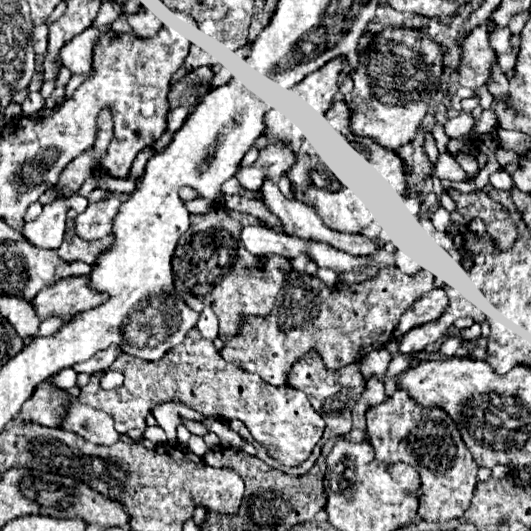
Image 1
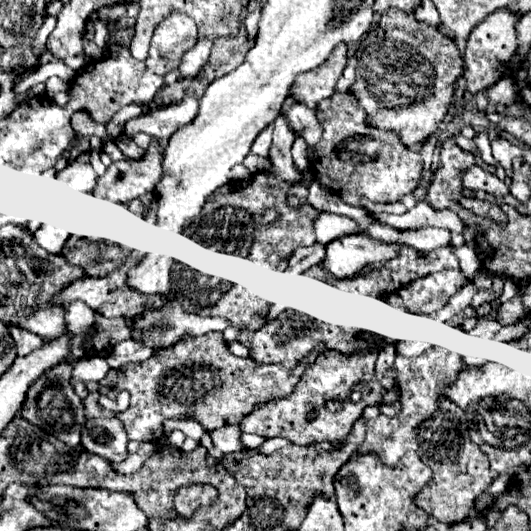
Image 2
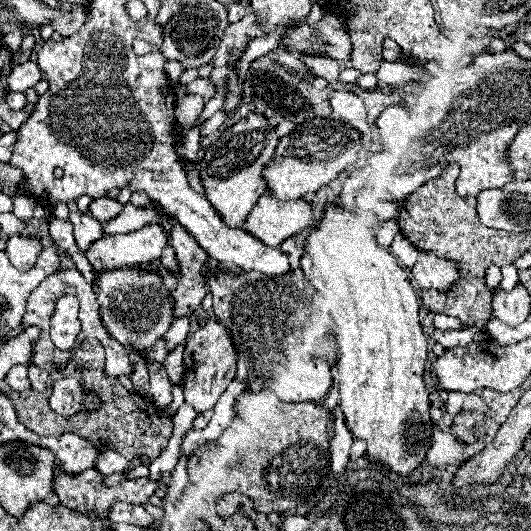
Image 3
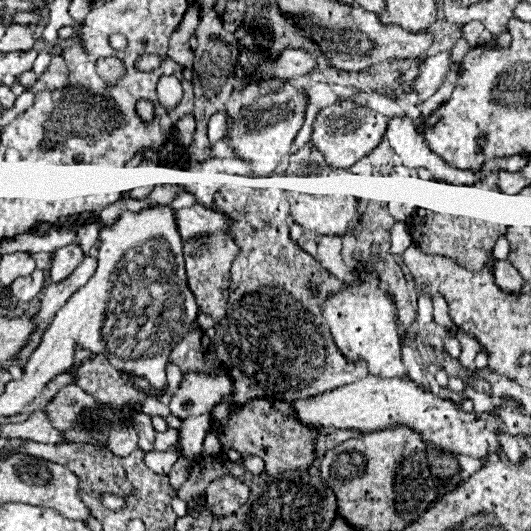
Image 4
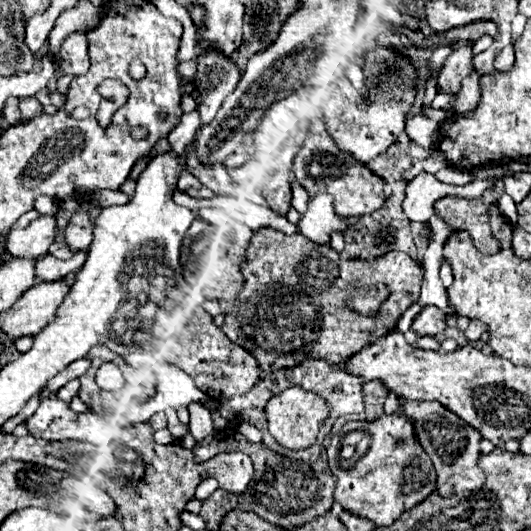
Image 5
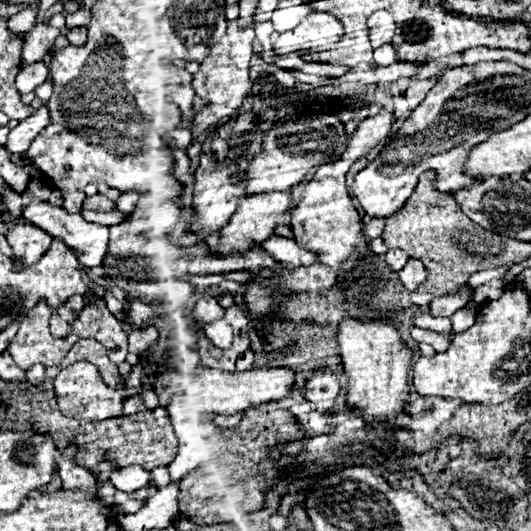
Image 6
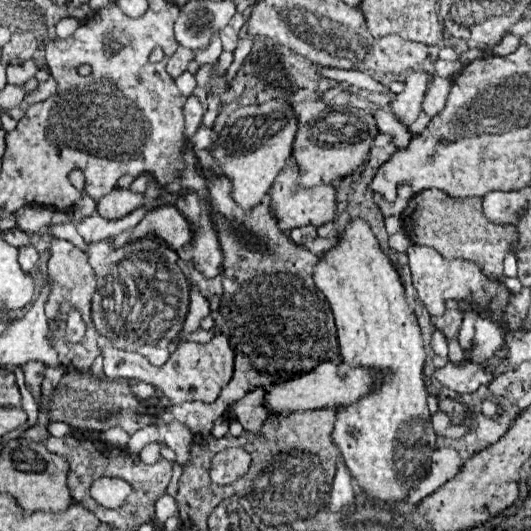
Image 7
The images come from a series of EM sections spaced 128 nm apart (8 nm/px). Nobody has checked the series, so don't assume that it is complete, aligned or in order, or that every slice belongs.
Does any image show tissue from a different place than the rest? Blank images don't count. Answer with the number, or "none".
none

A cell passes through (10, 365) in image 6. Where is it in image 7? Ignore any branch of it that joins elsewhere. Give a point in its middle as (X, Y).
(33, 372)

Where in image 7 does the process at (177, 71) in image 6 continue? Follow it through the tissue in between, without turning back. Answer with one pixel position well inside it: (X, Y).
(211, 79)

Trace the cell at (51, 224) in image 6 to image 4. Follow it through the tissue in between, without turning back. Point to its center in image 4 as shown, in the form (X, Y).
(199, 220)

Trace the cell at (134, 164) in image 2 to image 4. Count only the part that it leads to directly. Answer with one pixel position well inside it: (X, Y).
(65, 263)

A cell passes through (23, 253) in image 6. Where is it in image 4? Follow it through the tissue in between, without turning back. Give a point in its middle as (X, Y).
(25, 289)

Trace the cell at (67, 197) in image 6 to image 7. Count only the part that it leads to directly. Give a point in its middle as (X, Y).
(94, 229)

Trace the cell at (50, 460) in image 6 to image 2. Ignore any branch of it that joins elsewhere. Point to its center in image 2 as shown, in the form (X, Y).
(108, 513)

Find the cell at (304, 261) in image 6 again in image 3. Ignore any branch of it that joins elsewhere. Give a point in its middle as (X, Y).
(108, 121)

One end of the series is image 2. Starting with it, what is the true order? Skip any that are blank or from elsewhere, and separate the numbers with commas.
2, 1, 5, 4, 7, 3, 6

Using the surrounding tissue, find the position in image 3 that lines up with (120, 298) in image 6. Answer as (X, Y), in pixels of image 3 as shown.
(115, 298)

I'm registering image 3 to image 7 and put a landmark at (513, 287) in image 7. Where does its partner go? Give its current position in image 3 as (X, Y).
(517, 280)

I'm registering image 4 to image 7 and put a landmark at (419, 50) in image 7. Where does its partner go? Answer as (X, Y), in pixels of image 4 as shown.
(420, 41)

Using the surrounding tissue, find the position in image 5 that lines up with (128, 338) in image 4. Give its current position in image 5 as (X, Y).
(126, 330)

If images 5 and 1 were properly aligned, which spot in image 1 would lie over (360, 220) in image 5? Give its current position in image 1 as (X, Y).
(347, 238)

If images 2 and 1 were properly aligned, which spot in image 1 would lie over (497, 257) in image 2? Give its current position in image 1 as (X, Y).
(502, 255)

